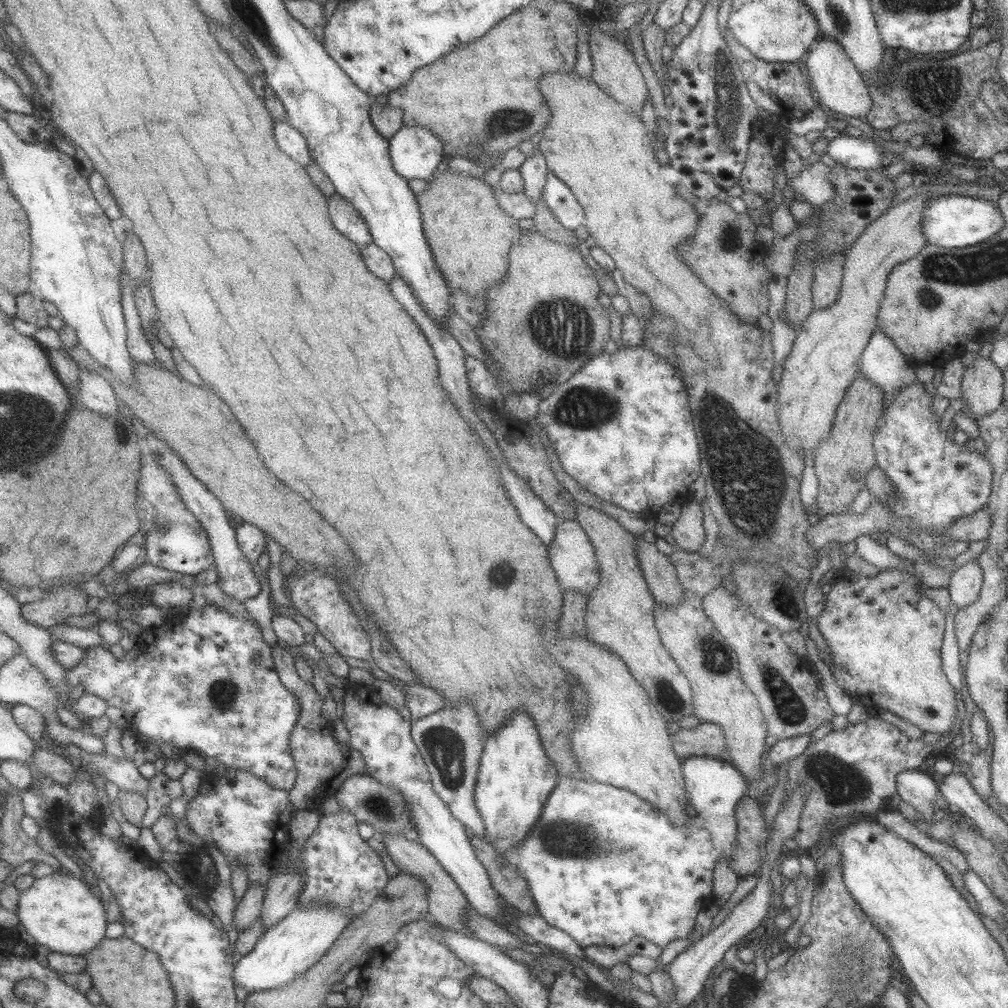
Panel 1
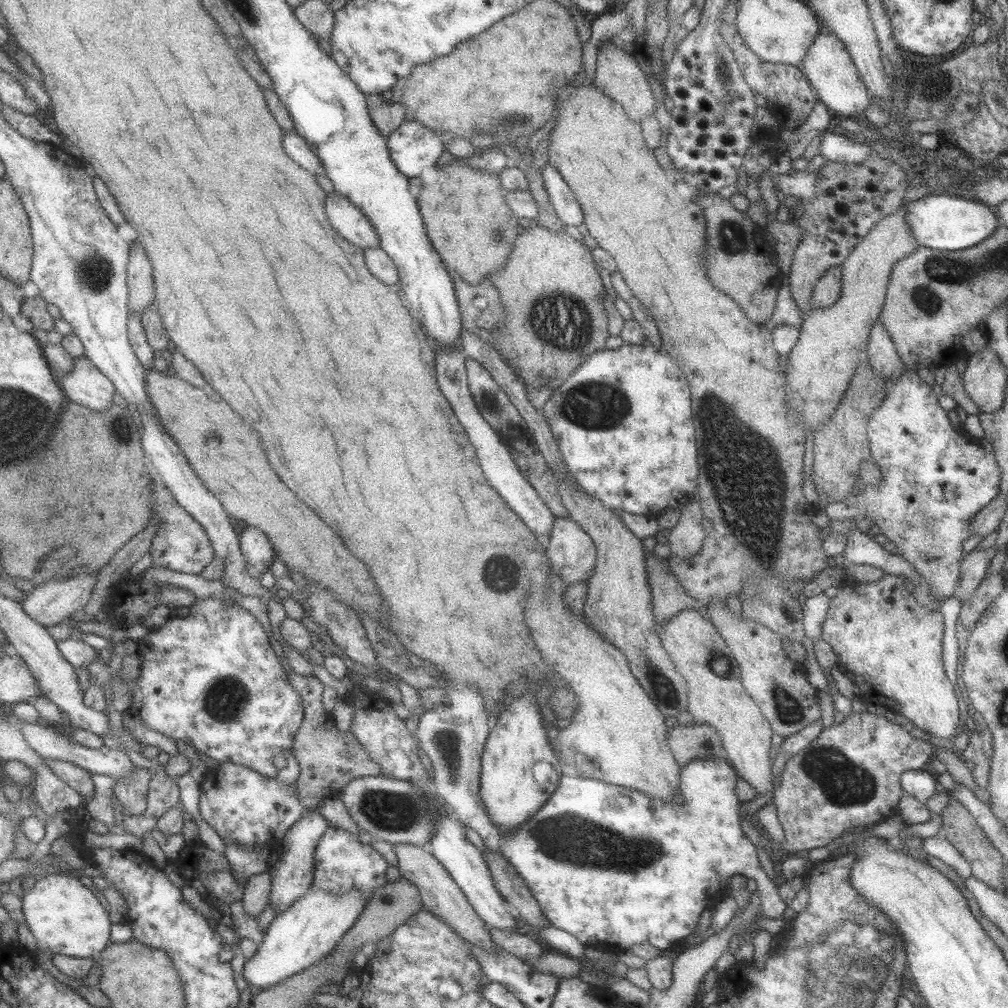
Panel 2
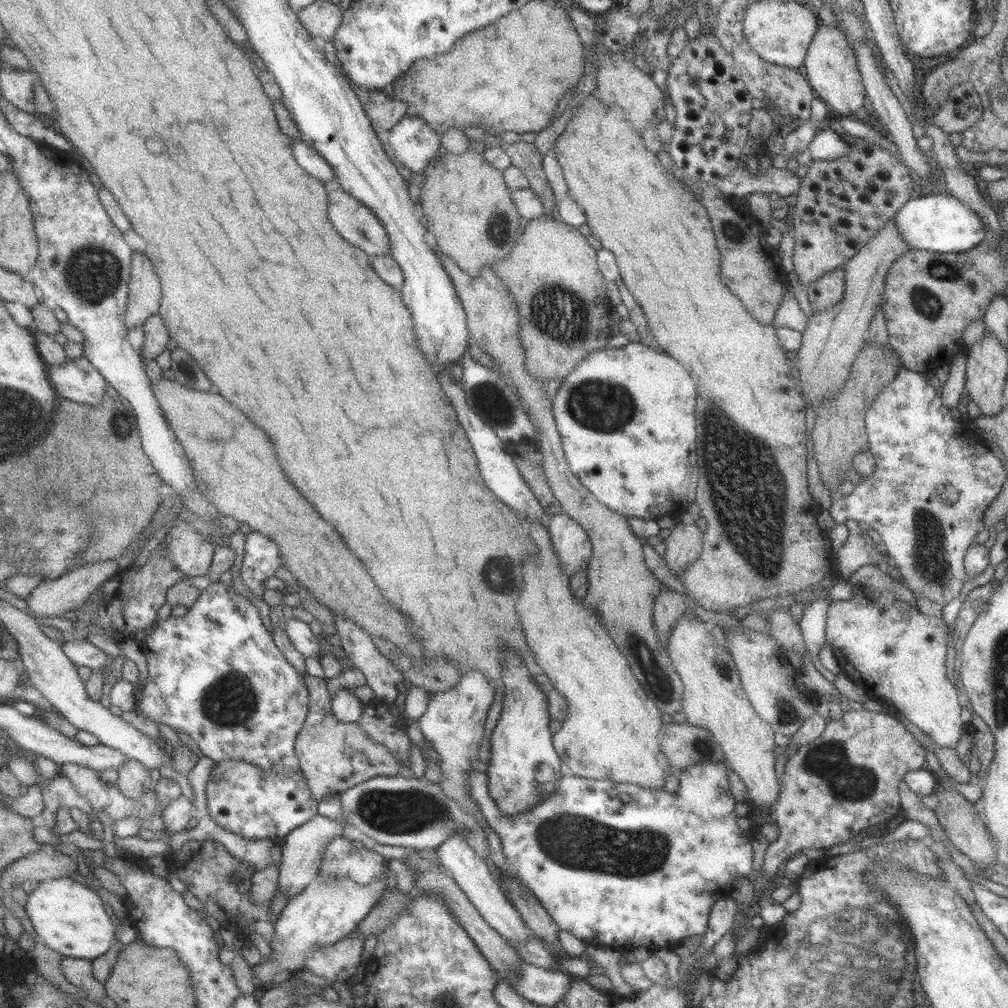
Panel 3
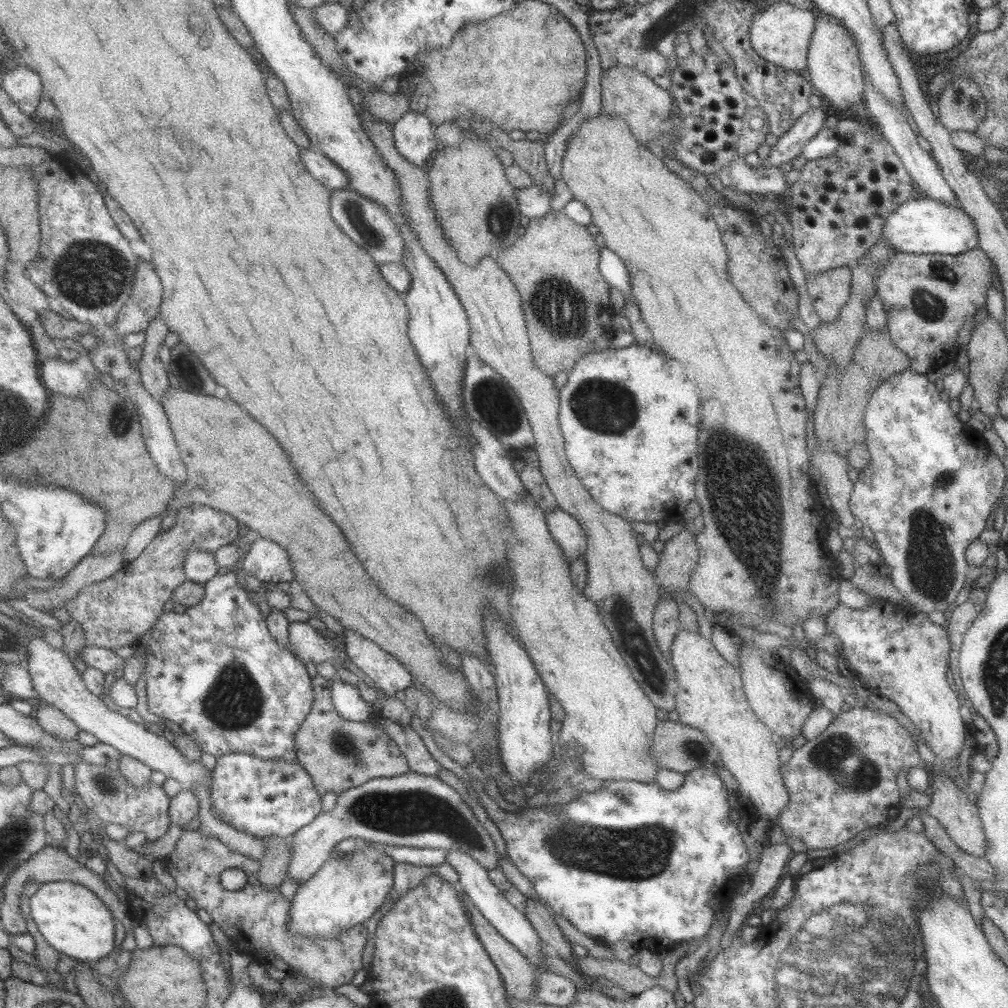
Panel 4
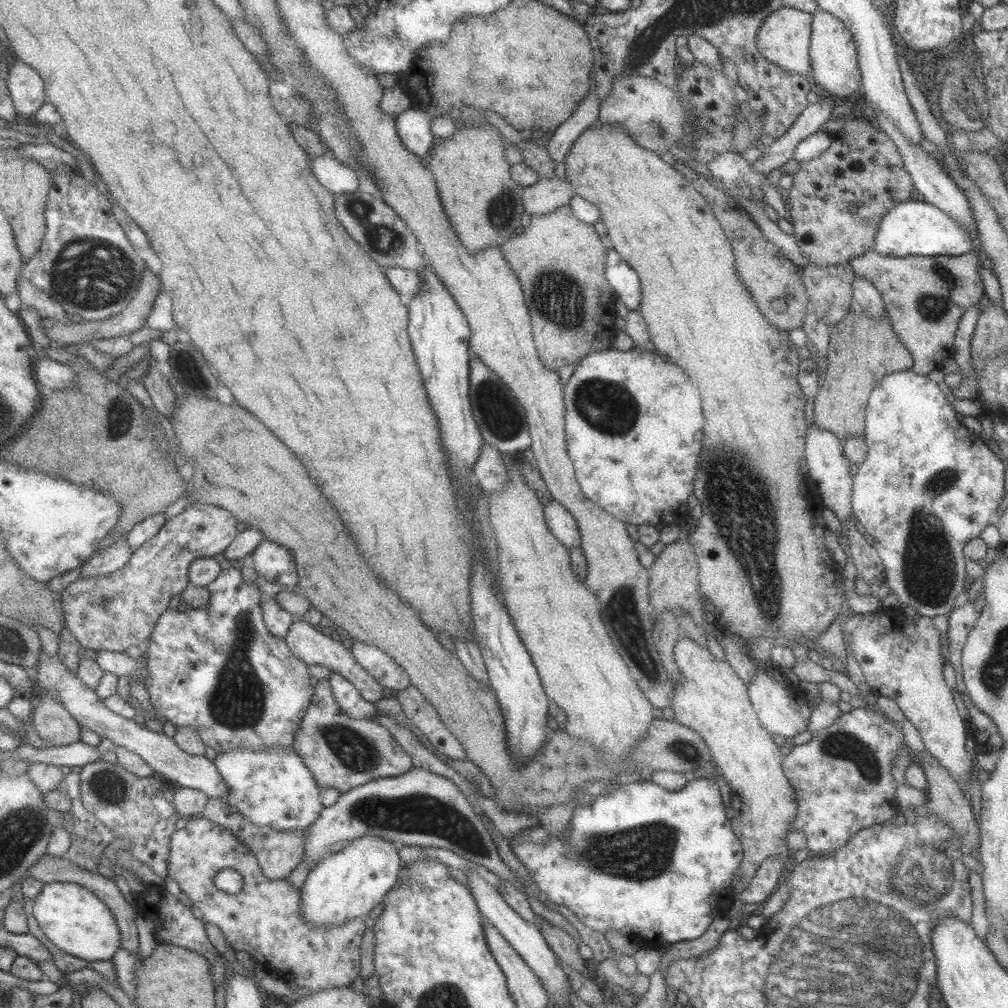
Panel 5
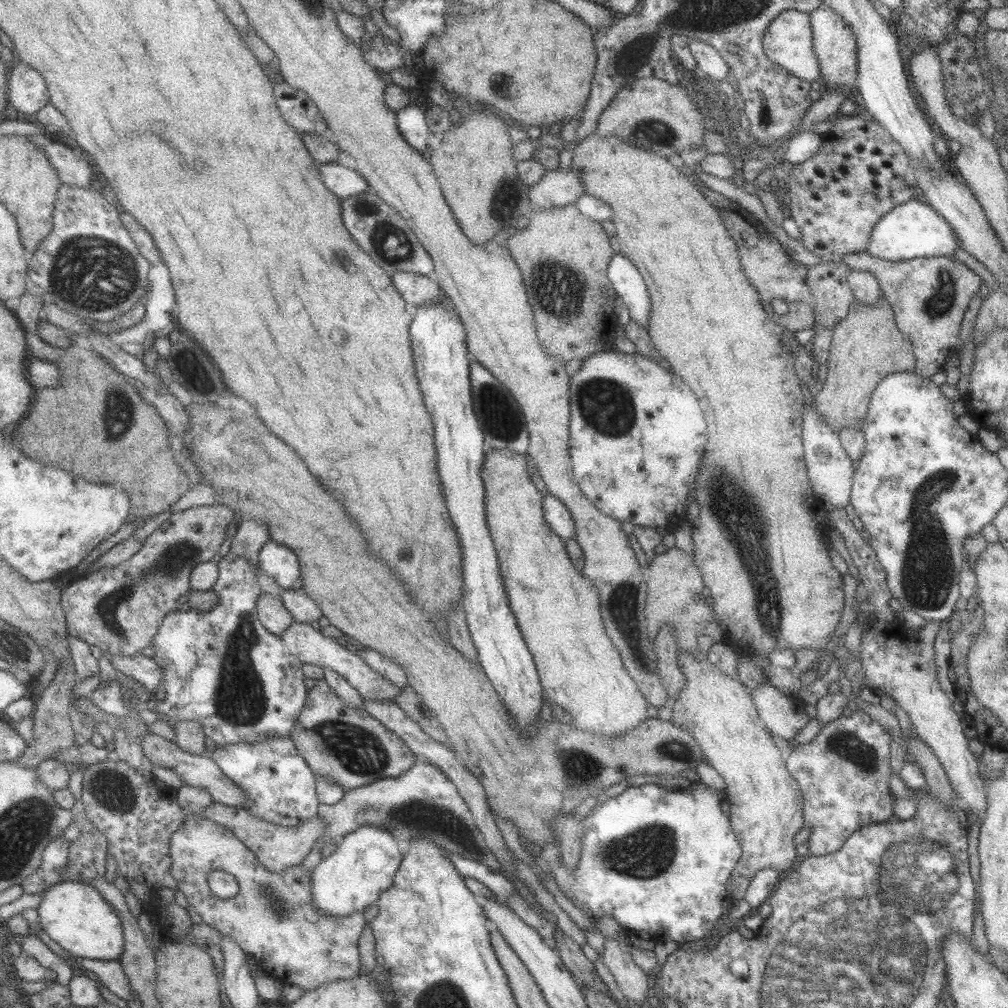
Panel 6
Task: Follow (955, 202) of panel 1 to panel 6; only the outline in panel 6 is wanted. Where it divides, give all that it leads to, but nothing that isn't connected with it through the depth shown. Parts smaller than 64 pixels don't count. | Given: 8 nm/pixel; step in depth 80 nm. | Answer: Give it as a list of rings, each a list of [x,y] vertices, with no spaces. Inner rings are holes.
[[[920,198],[907,200],[889,210],[873,227],[866,245],[869,255],[890,261],[904,261],[917,257],[951,257],[960,246],[955,231]]]

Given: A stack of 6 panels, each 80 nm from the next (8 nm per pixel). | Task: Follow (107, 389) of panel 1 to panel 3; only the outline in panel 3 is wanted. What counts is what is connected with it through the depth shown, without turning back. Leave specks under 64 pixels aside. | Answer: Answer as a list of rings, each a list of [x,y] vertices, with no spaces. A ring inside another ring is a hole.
[[[85,356],[50,366],[50,379],[59,397],[75,403],[99,406],[107,394],[108,380]]]

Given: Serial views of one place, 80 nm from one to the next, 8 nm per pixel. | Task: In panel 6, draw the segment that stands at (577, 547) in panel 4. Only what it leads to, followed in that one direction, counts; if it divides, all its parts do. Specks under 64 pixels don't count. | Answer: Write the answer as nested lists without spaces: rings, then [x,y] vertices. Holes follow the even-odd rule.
[[[547,493],[542,497],[542,515],[548,527],[564,542],[575,539],[574,520],[567,507],[556,496]]]

